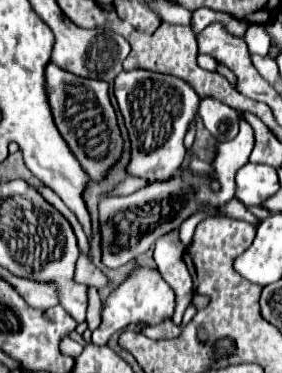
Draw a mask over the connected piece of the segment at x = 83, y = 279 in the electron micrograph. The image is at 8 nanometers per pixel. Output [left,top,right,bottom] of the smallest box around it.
[75,255,107,289]

